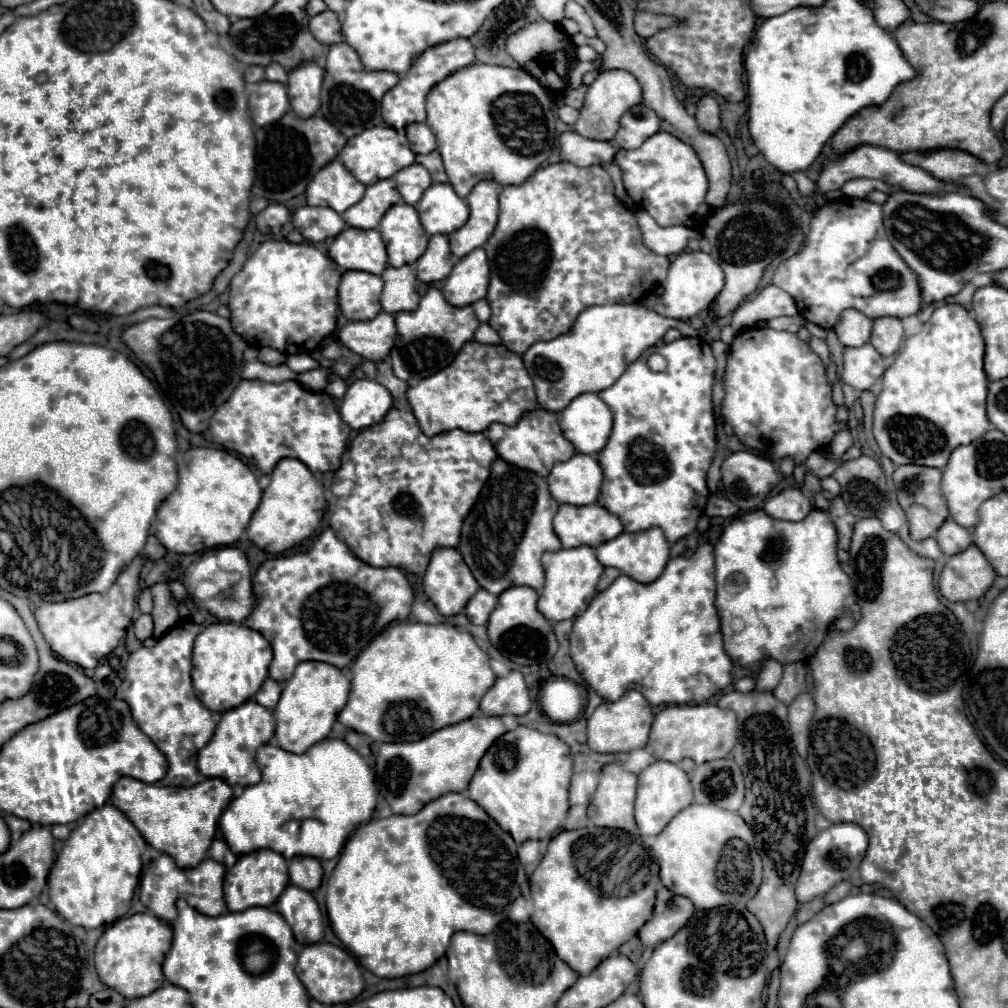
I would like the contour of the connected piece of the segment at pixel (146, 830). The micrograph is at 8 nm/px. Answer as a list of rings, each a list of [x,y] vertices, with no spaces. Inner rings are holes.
[[[123,776],[113,786],[111,804],[127,814],[127,818],[155,850],[173,856],[179,868],[193,868],[205,858],[217,830],[217,820],[231,798],[231,786],[217,778],[205,778],[191,788],[171,788],[145,784],[141,780]]]

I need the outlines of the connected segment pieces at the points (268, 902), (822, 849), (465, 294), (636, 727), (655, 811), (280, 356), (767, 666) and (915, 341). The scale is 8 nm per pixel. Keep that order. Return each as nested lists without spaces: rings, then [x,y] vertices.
[[[273,850],[249,852],[237,860],[233,868],[225,874],[225,902],[231,912],[239,912],[251,906],[273,906],[285,886],[289,884],[287,860]]]
[[[833,824],[819,832],[805,850],[805,860],[801,864],[801,874],[797,880],[795,896],[799,902],[809,902],[815,896],[825,896],[837,882],[849,880],[859,868],[867,850],[867,834],[859,824]]]
[[[475,248],[469,256],[463,256],[449,278],[445,280],[443,294],[453,306],[469,306],[485,298],[489,286],[489,262],[483,248]]]
[[[637,690],[625,692],[617,702],[603,702],[597,710],[589,716],[587,726],[587,742],[589,748],[595,752],[631,752],[639,750],[647,744],[649,728],[653,722],[653,708],[645,700],[645,696]]]
[[[655,760],[651,766],[647,766],[639,774],[639,786],[637,786],[637,800],[635,800],[635,822],[641,836],[655,836],[659,834],[669,820],[687,808],[693,802],[693,788],[687,778],[687,774],[671,762]]]
[[[261,348],[259,350],[259,360],[269,364],[269,366],[279,366],[285,362],[285,354],[277,352],[275,348]]]
[[[765,660],[765,664],[761,664],[761,672],[757,674],[757,688],[755,692],[771,692],[783,674],[783,666],[777,664],[777,660]]]
[[[943,304],[933,310],[921,332],[909,336],[903,342],[903,348],[897,352],[895,362],[883,374],[883,390],[877,396],[873,414],[873,436],[883,456],[893,460],[897,466],[919,464],[943,468],[953,448],[971,444],[991,428],[985,414],[989,378],[983,370],[983,352],[985,342],[979,324],[963,306]]]

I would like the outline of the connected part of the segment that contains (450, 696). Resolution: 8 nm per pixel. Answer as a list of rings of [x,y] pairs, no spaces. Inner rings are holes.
[[[410,620],[396,621],[395,624],[389,624],[381,633],[379,633],[359,656],[353,664],[353,680],[351,680],[351,694],[349,694],[349,700],[345,704],[345,708],[339,712],[339,722],[347,728],[353,728],[373,740],[379,740],[379,742],[411,742],[411,740],[421,740],[425,736],[429,736],[431,732],[435,732],[437,728],[445,728],[449,724],[457,724],[461,720],[467,720],[471,718],[477,710],[479,710],[479,702],[481,702],[481,696],[493,686],[495,682],[495,674],[489,666],[489,656],[487,652],[483,652],[477,642],[473,640],[473,636],[469,632],[461,632],[459,628],[455,626],[447,626],[447,624],[421,624],[421,622],[412,622]]]

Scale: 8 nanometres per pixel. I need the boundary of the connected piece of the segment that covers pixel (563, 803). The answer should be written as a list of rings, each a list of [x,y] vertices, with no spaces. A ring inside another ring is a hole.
[[[517,726],[497,738],[481,758],[477,772],[469,782],[469,798],[475,800],[489,816],[513,836],[517,844],[525,840],[551,838],[567,818],[569,782],[573,760],[569,746],[555,734]]]

